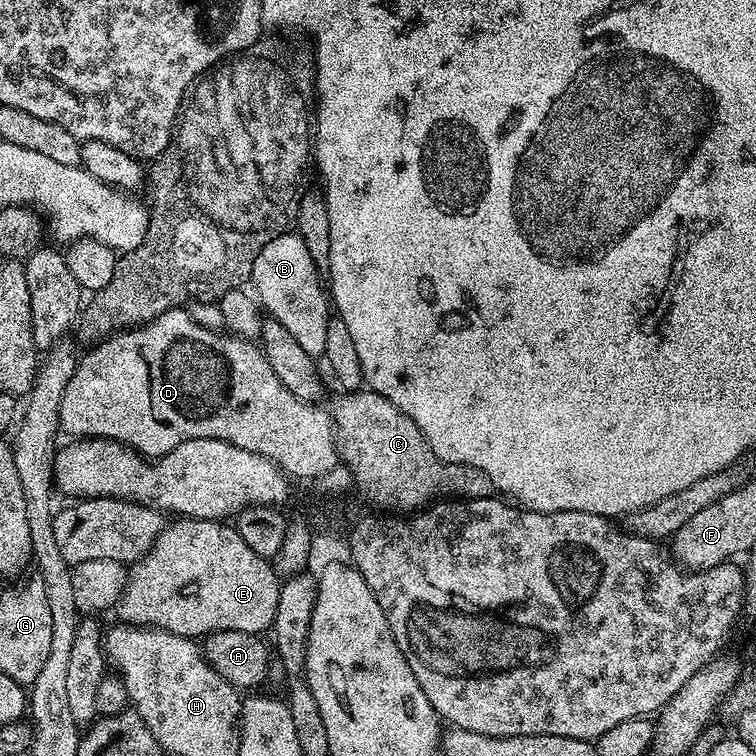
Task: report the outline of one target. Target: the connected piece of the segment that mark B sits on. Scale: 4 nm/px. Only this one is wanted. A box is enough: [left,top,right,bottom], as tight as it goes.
[250,231,330,358]

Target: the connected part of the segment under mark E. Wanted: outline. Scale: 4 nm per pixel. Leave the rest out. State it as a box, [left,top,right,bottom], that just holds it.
[118,518,282,638]

